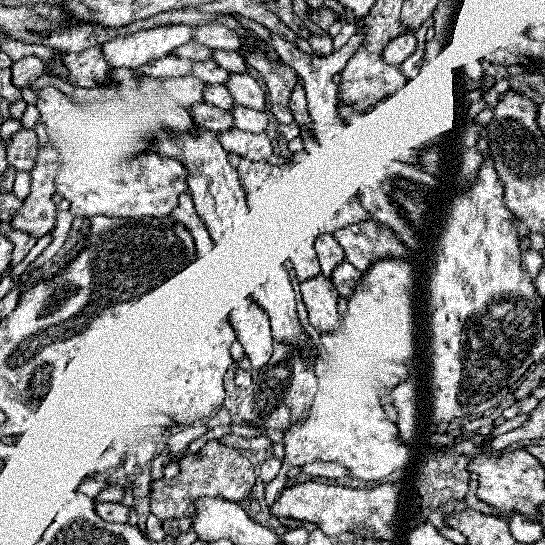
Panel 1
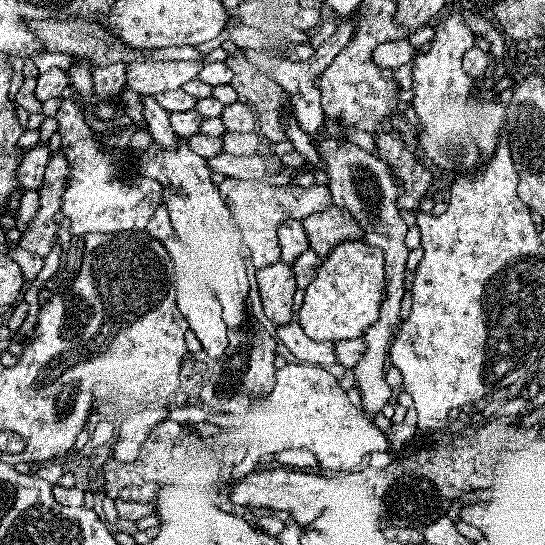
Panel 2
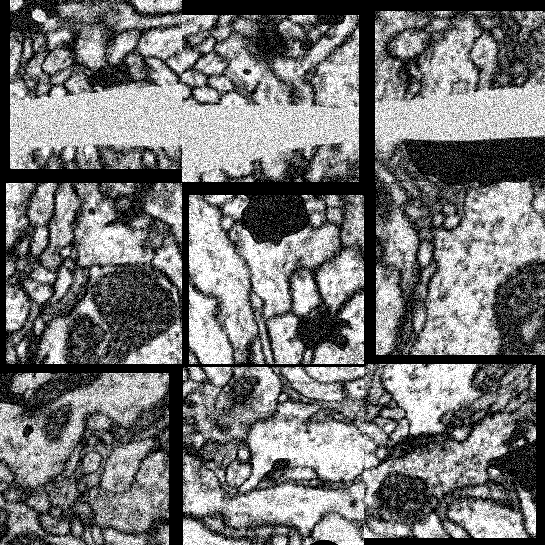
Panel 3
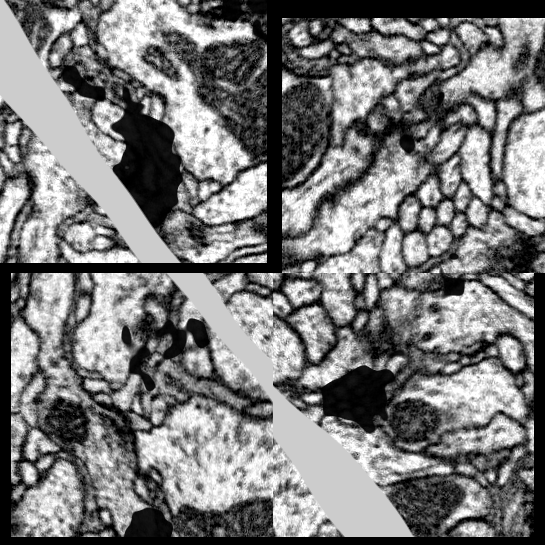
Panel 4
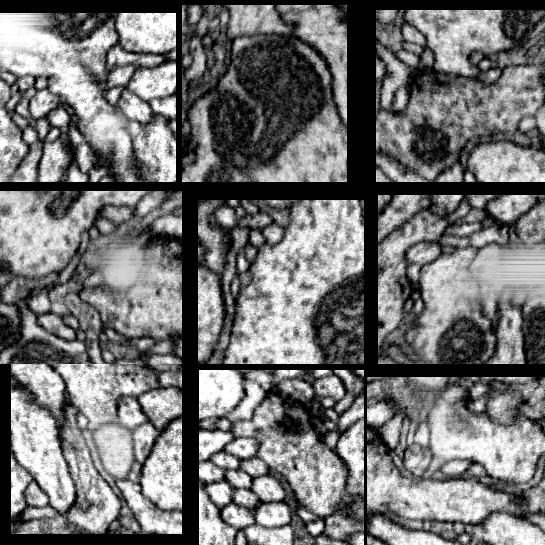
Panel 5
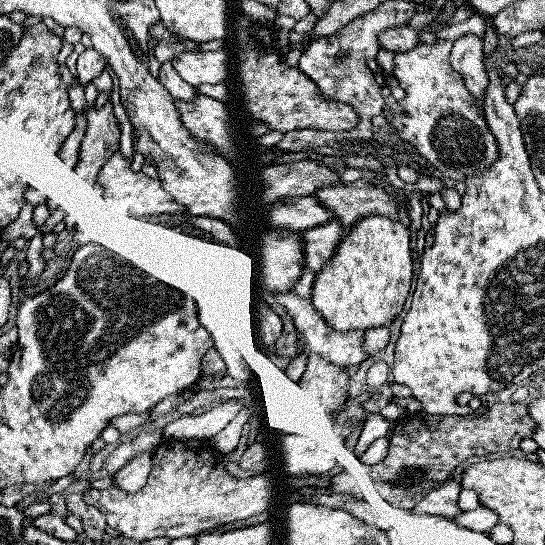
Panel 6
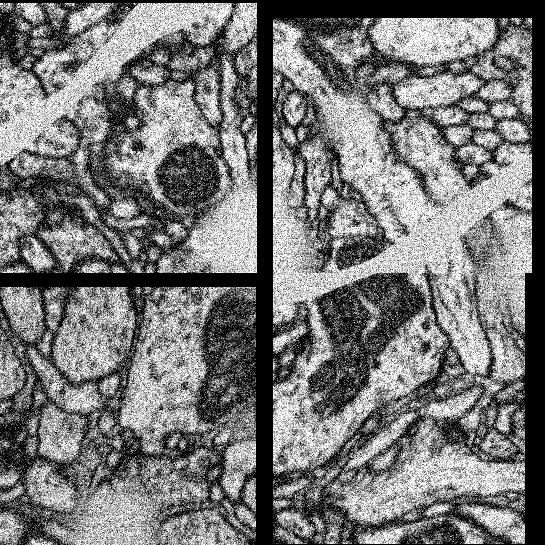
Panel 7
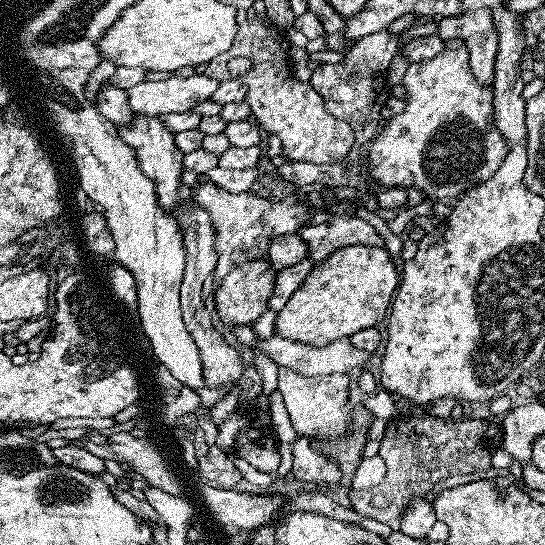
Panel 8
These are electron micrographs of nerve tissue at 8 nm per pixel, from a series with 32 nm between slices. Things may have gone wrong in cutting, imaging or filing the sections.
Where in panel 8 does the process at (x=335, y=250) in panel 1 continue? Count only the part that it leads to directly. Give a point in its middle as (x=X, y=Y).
(x=288, y=251)

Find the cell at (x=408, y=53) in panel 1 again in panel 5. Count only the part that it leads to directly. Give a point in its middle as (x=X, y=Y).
(x=422, y=254)

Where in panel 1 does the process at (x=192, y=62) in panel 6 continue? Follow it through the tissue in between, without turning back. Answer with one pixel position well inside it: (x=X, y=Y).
(x=131, y=51)

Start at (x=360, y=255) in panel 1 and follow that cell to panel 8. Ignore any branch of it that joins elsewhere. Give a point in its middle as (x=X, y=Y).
(x=343, y=231)

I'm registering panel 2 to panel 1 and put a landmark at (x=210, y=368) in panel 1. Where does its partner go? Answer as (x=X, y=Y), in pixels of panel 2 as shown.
(x=165, y=352)

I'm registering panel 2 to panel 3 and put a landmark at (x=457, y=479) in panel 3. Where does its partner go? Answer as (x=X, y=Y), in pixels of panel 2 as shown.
(x=467, y=478)

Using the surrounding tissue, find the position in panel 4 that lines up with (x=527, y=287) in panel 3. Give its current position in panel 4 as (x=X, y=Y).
(x=266, y=530)

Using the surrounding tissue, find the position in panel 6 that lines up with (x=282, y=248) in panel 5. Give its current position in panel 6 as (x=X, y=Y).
(x=459, y=213)

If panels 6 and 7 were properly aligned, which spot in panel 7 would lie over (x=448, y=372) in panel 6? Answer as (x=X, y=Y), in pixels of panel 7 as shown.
(x=165, y=410)

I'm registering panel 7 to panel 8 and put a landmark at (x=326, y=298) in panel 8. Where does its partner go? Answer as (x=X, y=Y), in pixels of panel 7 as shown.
(x=85, y=335)

